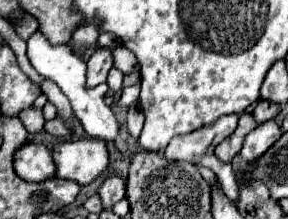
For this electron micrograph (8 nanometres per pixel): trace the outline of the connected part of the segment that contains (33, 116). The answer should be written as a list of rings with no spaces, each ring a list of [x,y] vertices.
[[[30,107],[30,109],[24,109],[22,113],[18,113],[22,125],[26,125],[26,131],[28,133],[38,133],[44,129],[44,117],[42,117],[42,109],[36,109],[36,107]]]

